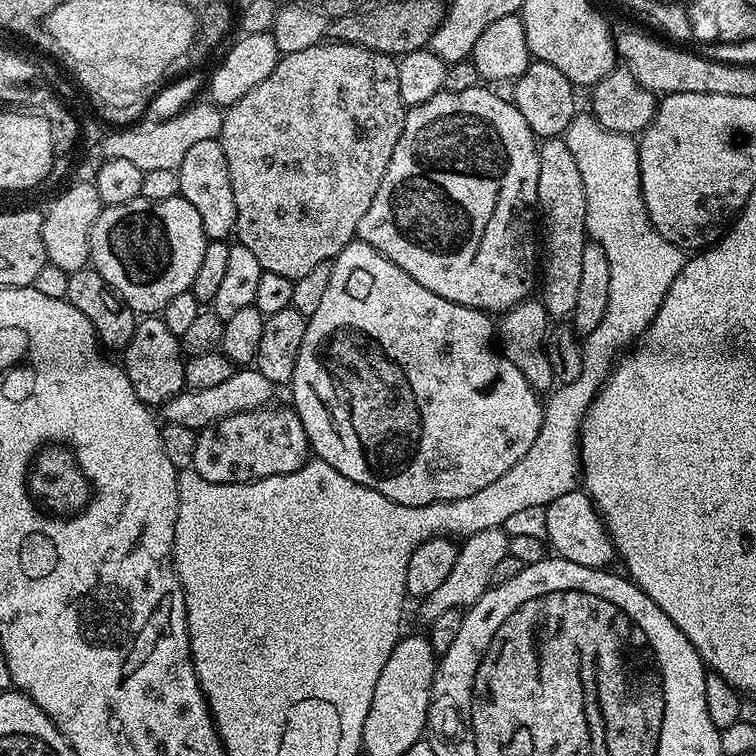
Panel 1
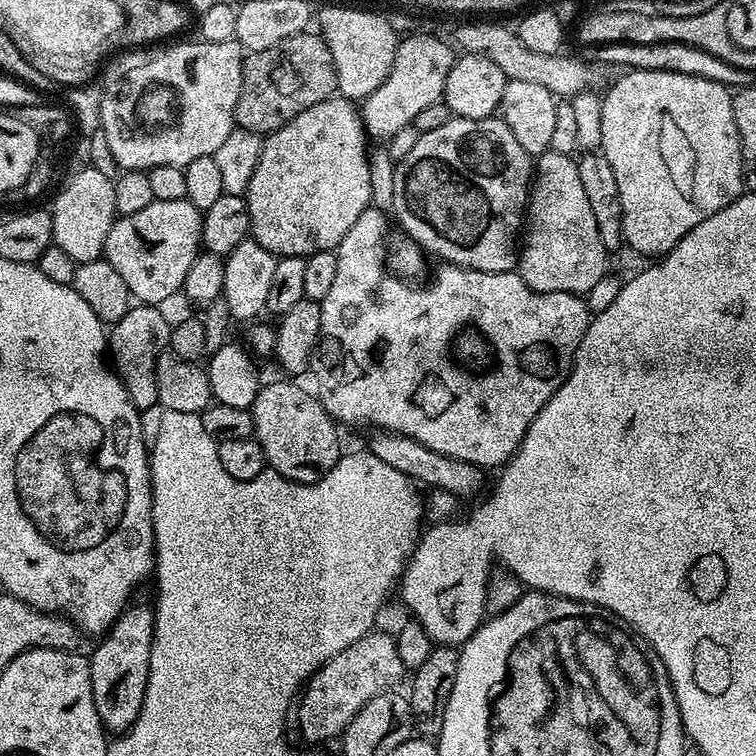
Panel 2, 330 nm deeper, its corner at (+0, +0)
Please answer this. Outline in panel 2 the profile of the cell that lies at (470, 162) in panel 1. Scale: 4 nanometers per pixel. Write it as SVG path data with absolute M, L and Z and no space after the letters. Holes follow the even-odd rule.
M453 116L443 126L437 126L434 130L420 133L418 142L414 142L413 148L410 149L410 154L406 154L406 158L402 158L395 165L391 211L394 215L396 214L396 220L400 223L399 231L420 245L425 253L431 254L433 252L434 255L441 256L439 258L441 261L456 264L460 268L473 268L479 272L510 272L518 264L518 237L521 235L522 225L526 219L528 194L533 175L533 157L529 156L526 150L522 150L522 146L518 146L518 138L514 138L514 134L510 134L510 130L504 125L503 119L475 120L474 118Z

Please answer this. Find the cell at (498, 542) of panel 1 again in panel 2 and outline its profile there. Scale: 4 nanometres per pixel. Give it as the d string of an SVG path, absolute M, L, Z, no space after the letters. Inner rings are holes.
M379 630L367 632L358 642L346 646L346 650L334 654L309 678L294 708L301 738L308 744L320 744L335 736L337 739L370 698L393 691L403 676L405 679L406 670L402 658L398 658L395 639Z

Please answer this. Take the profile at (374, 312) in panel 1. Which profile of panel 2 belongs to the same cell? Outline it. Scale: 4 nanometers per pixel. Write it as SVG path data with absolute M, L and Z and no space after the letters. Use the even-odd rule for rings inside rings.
M370 206L362 214L358 214L358 222L354 222L354 226L350 226L350 230L346 233L346 238L342 238L342 242L334 251L338 258L338 275L334 277L334 283L330 285L330 294L326 294L326 298L320 301L320 309L322 310L322 326L320 327L320 337L312 351L312 363L310 365L310 377L316 383L314 387L315 395L318 397L321 406L323 406L328 415L333 420L344 424L369 424L369 429L383 430L386 432L396 432L399 436L409 436L418 442L422 442L422 446L426 446L430 450L434 450L438 454L446 454L450 458L458 458L465 460L471 464L476 464L485 470L499 470L512 459L512 456L518 450L518 446L522 442L522 438L526 434L526 430L530 426L530 422L534 422L536 415L542 410L542 406L546 406L546 402L550 402L550 398L562 386L562 382L567 378L568 372L572 369L574 362L574 354L578 350L578 342L582 342L582 334L586 334L588 329L588 322L590 313L588 311L587 303L577 293L574 292L535 292L530 290L530 286L526 286L524 279L515 271L510 272L479 272L473 268L460 268L456 264L449 264L447 262L441 263L440 269L436 272L436 277L429 282L425 288L416 288L420 286L413 286L411 283L405 282L399 276L392 275L385 267L385 251L386 241L389 239L390 232L388 232L389 217L383 211L376 207Z

